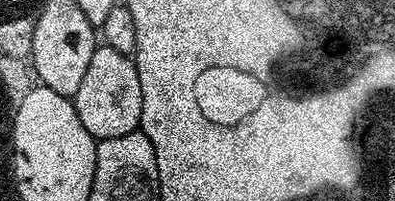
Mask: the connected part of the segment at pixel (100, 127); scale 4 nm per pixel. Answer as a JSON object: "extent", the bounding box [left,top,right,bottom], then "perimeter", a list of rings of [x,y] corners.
{"extent":[74,44,142,141],"perimeter":[[[101,44],[90,59],[90,67],[86,67],[86,76],[82,78],[82,87],[78,87],[74,104],[82,127],[86,127],[94,139],[105,141],[137,132],[142,119],[142,83],[138,79],[135,60]]]}

